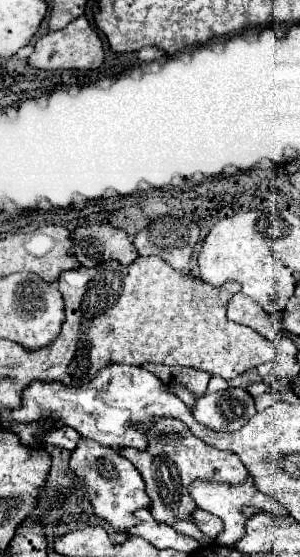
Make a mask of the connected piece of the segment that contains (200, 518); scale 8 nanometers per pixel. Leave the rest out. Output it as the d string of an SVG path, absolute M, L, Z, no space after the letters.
M195 511L193 521L197 523L197 527L199 527L203 533L213 535L213 539L217 537L219 531L223 531L223 523L221 523L221 519L215 517L215 515L211 515L211 513L207 513L207 511Z

